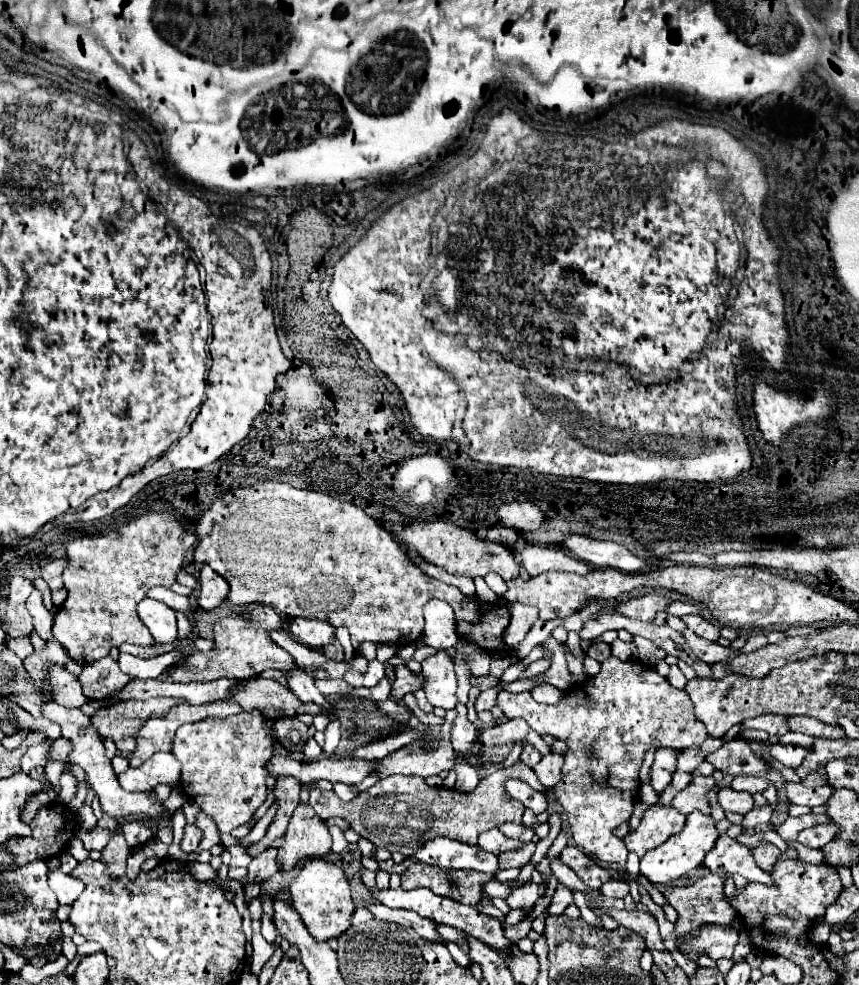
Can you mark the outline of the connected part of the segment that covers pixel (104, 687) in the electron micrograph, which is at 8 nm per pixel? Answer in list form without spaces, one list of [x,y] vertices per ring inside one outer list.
[[[110,656],[86,664],[78,680],[84,694],[90,700],[98,700],[102,706],[112,704],[112,692],[130,682],[130,678],[118,670],[118,664]]]

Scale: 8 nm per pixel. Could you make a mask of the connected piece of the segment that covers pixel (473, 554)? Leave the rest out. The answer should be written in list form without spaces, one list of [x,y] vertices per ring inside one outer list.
[[[410,520],[402,532],[392,534],[396,538],[396,544],[406,548],[406,552],[420,556],[422,560],[436,564],[440,568],[444,568],[448,574],[456,574],[456,576],[486,576],[488,572],[496,572],[500,574],[504,580],[512,580],[518,576],[518,564],[514,560],[514,554],[510,548],[506,548],[504,544],[494,544],[494,542],[486,542],[482,538],[476,536],[476,532],[468,530],[468,528],[460,528],[452,522],[444,522],[444,520],[434,520],[434,522],[418,522],[418,520]]]

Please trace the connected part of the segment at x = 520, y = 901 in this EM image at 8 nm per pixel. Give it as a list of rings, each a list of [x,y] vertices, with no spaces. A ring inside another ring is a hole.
[[[531,882],[517,887],[516,890],[510,894],[510,898],[506,900],[508,906],[510,906],[510,908],[526,908],[526,910],[530,910],[535,902],[545,894],[547,884],[546,887],[543,884],[543,892],[541,891],[541,886],[542,885]]]

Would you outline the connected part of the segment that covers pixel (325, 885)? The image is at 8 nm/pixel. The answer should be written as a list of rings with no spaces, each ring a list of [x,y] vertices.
[[[326,858],[306,860],[302,870],[290,884],[290,896],[294,910],[302,916],[302,922],[316,940],[336,938],[350,928],[350,918],[356,910],[350,896],[350,882],[346,878],[346,872],[332,860]]]

